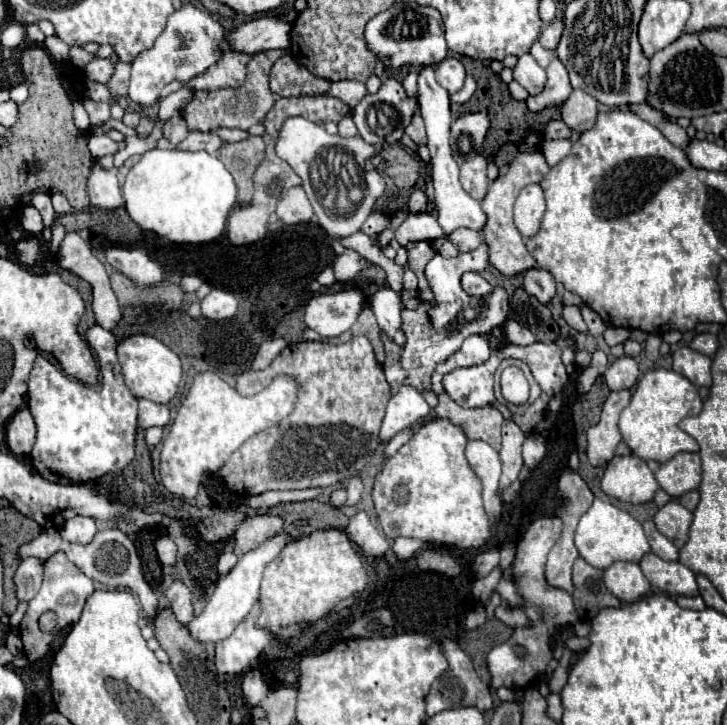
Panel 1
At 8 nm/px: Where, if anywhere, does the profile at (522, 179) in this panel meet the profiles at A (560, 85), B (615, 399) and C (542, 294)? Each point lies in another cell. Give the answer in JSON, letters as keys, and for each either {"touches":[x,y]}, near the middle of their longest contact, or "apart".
{"A":"apart","B":"apart","C":{"touches":[529,268]}}

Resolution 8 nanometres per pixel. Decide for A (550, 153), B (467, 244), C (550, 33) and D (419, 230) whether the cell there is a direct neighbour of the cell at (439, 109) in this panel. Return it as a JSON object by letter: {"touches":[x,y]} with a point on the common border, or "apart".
{"A":"apart","B":{"touches":[464,228]},"C":"apart","D":{"touches":[441,227]}}

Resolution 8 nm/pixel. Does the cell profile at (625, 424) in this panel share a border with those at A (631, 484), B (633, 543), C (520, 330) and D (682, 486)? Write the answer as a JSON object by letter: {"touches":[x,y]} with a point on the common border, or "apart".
{"A":{"touches":[639,456]},"B":"apart","C":"apart","D":{"touches":[679,453]}}

